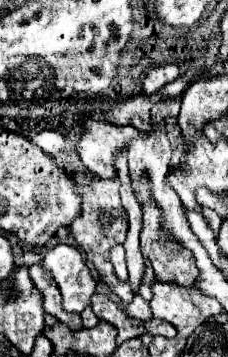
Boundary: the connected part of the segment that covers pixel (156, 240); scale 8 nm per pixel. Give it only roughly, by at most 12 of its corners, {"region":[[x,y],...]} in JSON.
{"region":[[144,205],[140,251],[156,279],[190,287],[194,257],[158,233],[158,209]]}

